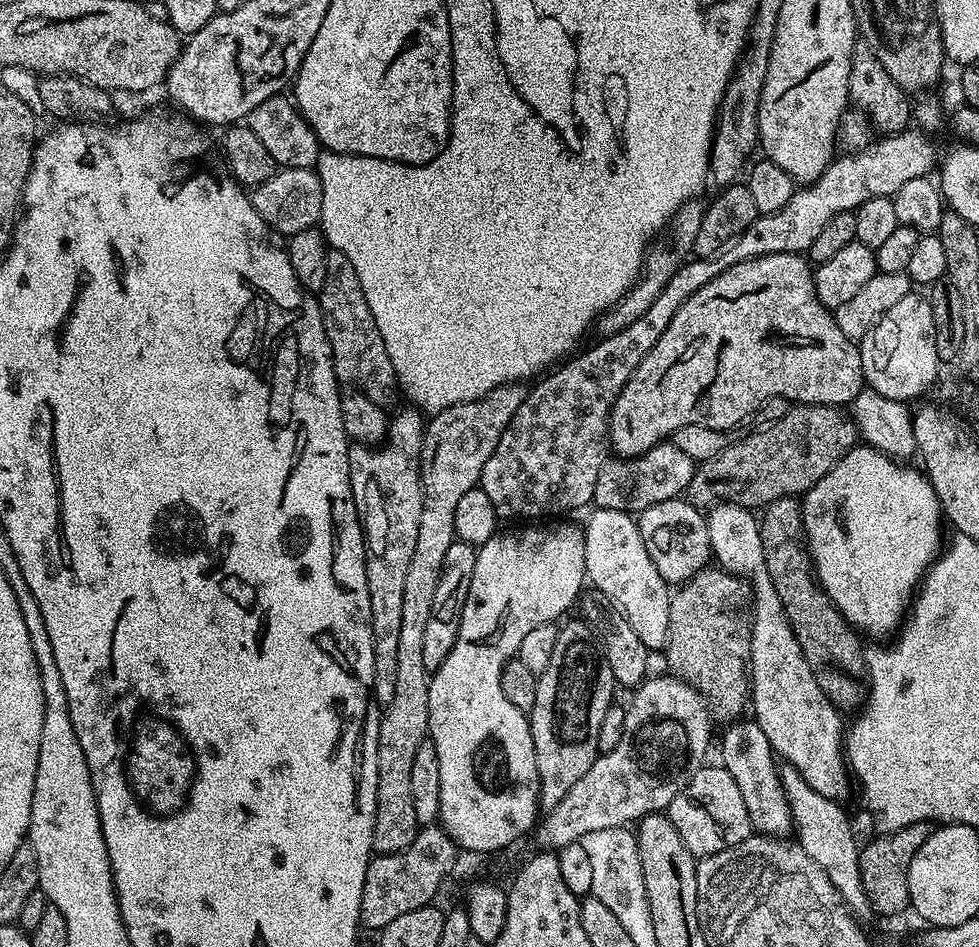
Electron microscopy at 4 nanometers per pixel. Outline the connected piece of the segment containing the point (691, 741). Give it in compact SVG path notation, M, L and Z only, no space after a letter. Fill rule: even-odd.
M671 674L649 675L644 683L631 693L632 701L624 708L624 729L622 738L614 750L597 755L596 761L570 786L566 798L558 806L547 809L548 816L539 821L534 829L534 837L541 849L559 850L575 844L593 830L614 830L635 825L651 812L664 812L674 802L674 798L686 786L686 782L696 773L708 752L708 735L714 727L710 719L710 709L703 696L688 683Z

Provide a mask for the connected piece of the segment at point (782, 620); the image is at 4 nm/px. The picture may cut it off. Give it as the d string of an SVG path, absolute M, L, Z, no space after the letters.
M714 504L707 509L708 537L712 547L715 563L724 571L743 580L747 580L752 588L752 633L750 634L750 712L758 726L762 726L762 734L770 742L773 752L786 761L818 794L840 802L848 792L850 769L846 759L846 724L840 721L841 709L822 694L822 686L818 686L818 678L814 678L814 670L810 670L806 658L802 654L802 646L798 646L798 638L794 638L794 630L786 618L786 610L778 598L778 590L774 590L774 581L770 578L770 570L766 570L766 558L762 550L762 534L757 513L751 508L743 508L737 504Z

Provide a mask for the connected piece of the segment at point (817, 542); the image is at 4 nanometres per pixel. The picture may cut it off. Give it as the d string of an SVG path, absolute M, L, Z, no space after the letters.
M857 446L838 461L825 475L823 480L819 480L809 492L802 497L802 507L804 509L804 539L808 541L808 555L812 559L812 571L816 574L816 581L820 584L821 590L834 602L834 606L844 615L846 622L856 629L857 633L868 636L888 636L891 637L903 625L912 606L913 599L919 589L921 580L932 566L933 560L942 551L942 540L940 544L940 524L942 525L942 513L940 503L932 489L932 483L923 471L916 472L912 466L905 466L897 462L892 457L880 452L877 448L867 446Z

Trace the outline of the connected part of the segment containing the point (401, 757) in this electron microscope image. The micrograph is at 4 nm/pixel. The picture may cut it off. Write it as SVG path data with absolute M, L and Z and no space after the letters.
M523 383L503 384L490 394L477 400L462 402L450 406L446 410L435 413L427 421L424 430L424 441L420 451L420 481L422 482L422 518L418 518L418 542L414 542L414 555L410 558L410 567L406 569L406 583L402 597L402 626L398 637L398 675L394 686L394 698L383 705L384 717L380 720L380 729L376 732L376 809L374 809L373 853L401 852L414 842L416 833L421 827L414 814L414 797L410 794L410 777L414 753L428 736L428 719L430 718L430 669L426 666L422 655L426 621L430 619L430 610L434 607L434 593L438 586L438 578L442 574L442 562L446 562L446 553L450 546L457 543L454 530L454 513L458 501L471 488L477 487L482 474L482 466L494 454L494 446L498 446L498 438L502 438L502 430L514 418L518 406L528 397L529 389Z

